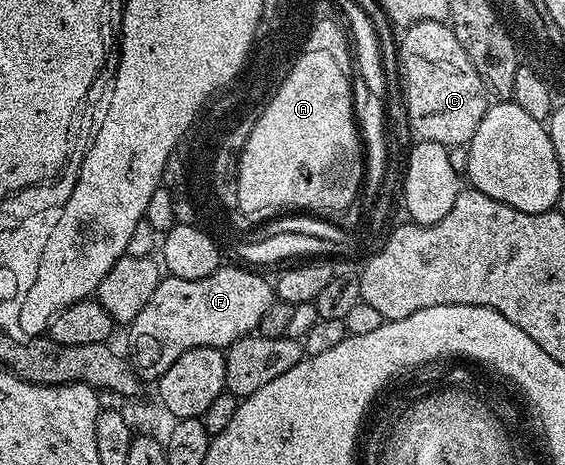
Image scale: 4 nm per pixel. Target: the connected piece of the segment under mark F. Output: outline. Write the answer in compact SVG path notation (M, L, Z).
M221 265L209 277L200 279L160 278L153 297L129 324L131 355L129 362L140 380L158 381L185 353L194 347L226 349L258 328L265 309L273 302L273 287L255 269L243 265Z

